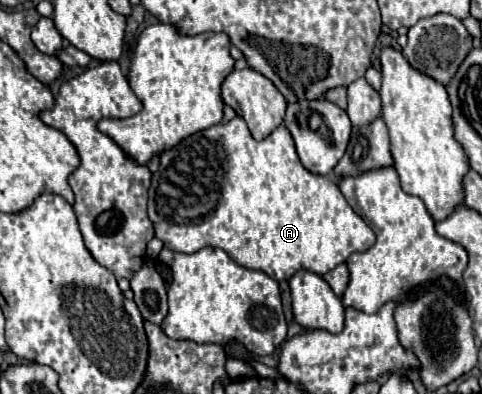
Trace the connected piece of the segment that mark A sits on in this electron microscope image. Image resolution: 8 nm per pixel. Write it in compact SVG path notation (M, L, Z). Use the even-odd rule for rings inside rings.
M235 117L227 123L209 127L205 131L199 131L187 139L183 139L179 145L175 145L173 149L165 151L159 159L159 169L157 173L153 173L151 179L151 189L149 189L149 219L155 227L155 237L161 239L165 243L165 247L169 247L171 251L179 251L179 253L195 253L203 247L219 247L223 249L237 265L241 267L249 267L249 269L259 269L265 271L271 279L275 281L283 281L283 279L291 279L295 271L299 269L307 269L313 271L317 275L325 275L327 271L331 271L333 267L337 267L339 263L345 263L345 259L355 253L355 251L367 251L373 243L375 243L375 233L371 231L371 227L351 209L351 205L345 201L343 193L339 191L337 183L329 177L323 175L315 175L311 171L307 171L295 151L295 143L291 133L287 131L285 125L279 125L267 139L263 141L255 141L247 129L247 123L243 121L243 117Z

